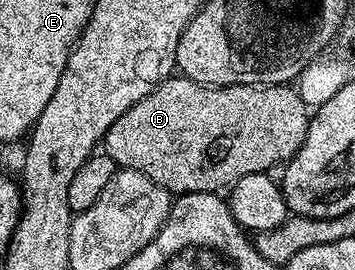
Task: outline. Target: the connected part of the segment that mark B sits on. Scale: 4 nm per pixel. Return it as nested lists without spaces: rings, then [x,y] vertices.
[[[172,76],[166,78],[165,81],[159,83],[153,88],[153,92],[149,92],[149,96],[145,96],[141,100],[137,100],[137,104],[133,104],[133,108],[129,108],[129,112],[125,112],[121,116],[117,116],[117,120],[113,120],[113,124],[107,130],[107,135],[103,137],[102,149],[107,149],[107,154],[116,163],[116,167],[124,170],[136,170],[145,176],[149,176],[149,180],[153,180],[161,188],[168,190],[173,196],[180,194],[192,194],[193,192],[223,192],[235,185],[235,182],[241,180],[243,176],[252,175],[253,173],[274,171],[274,166],[282,167],[290,162],[292,156],[301,148],[301,144],[307,135],[307,124],[309,121],[309,108],[301,100],[298,89],[294,85],[284,84],[281,86],[206,86],[200,82],[194,82],[182,76]]]

